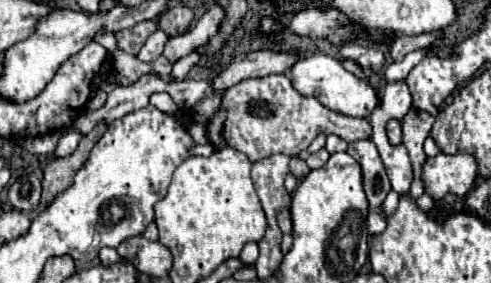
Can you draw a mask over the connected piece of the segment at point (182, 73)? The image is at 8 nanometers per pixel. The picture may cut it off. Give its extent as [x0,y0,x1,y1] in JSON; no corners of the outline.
[171,51,201,81]

